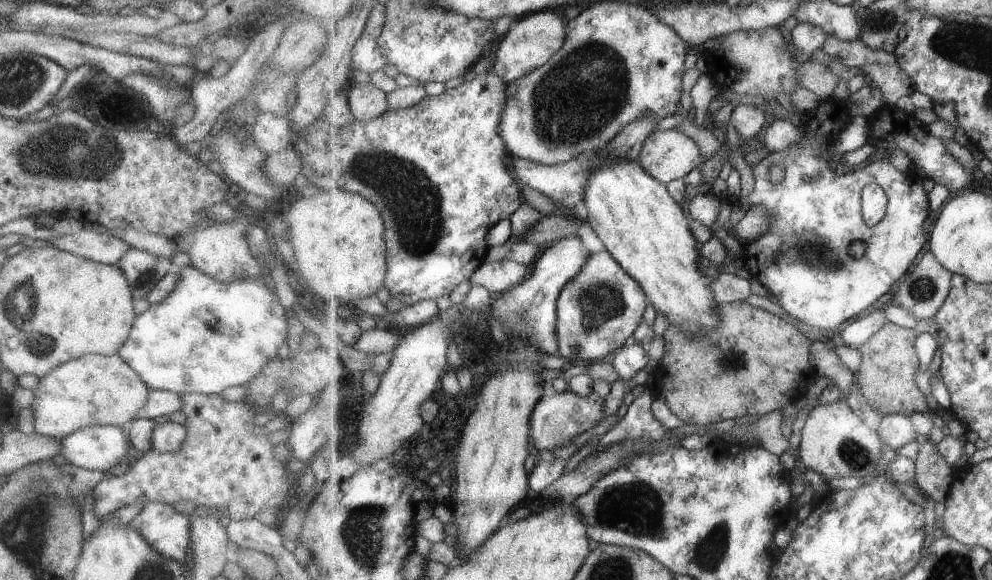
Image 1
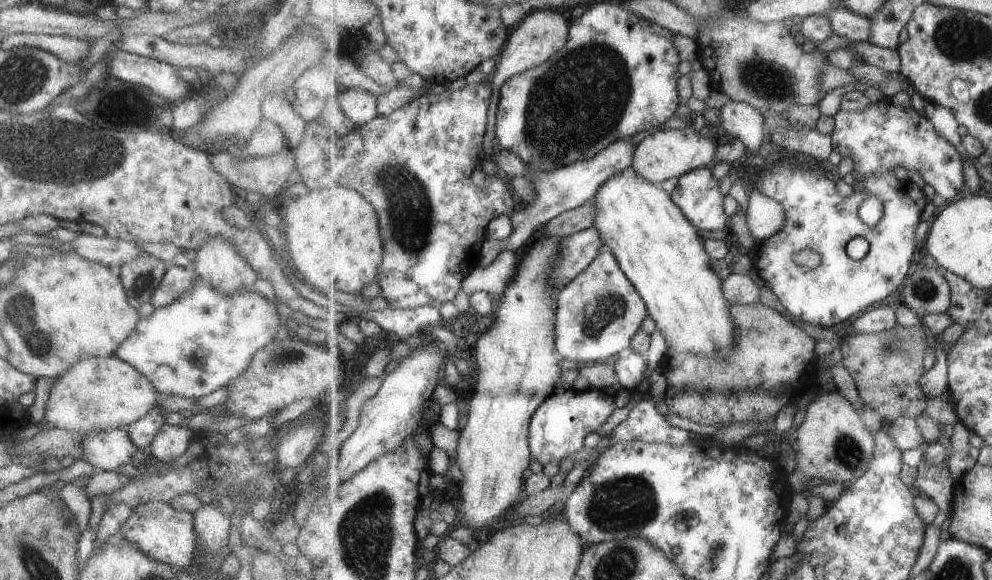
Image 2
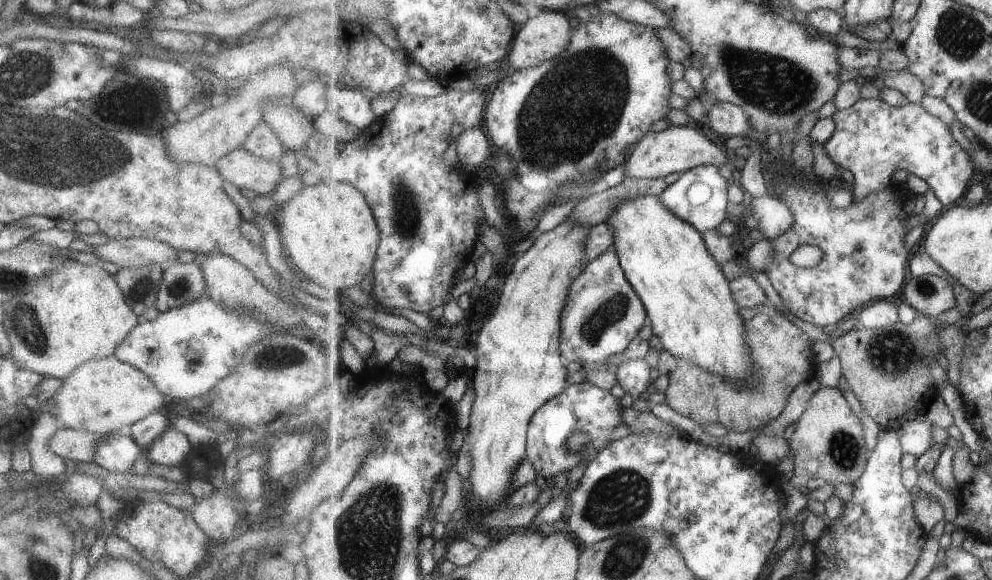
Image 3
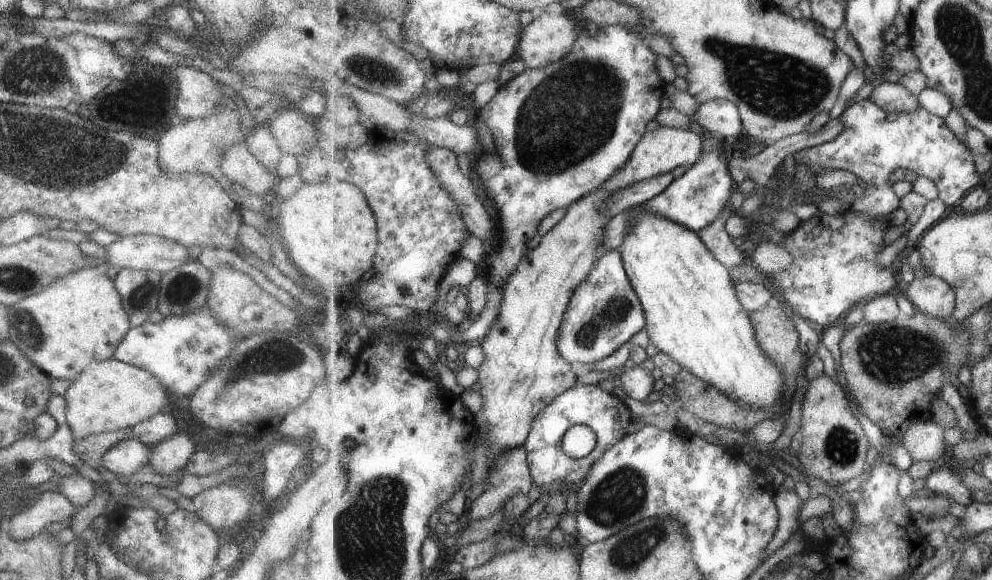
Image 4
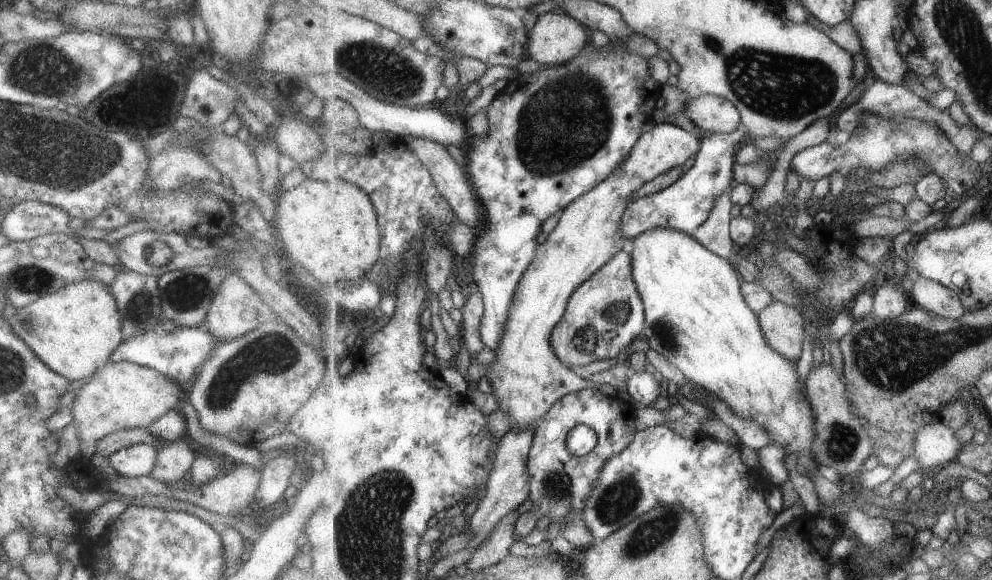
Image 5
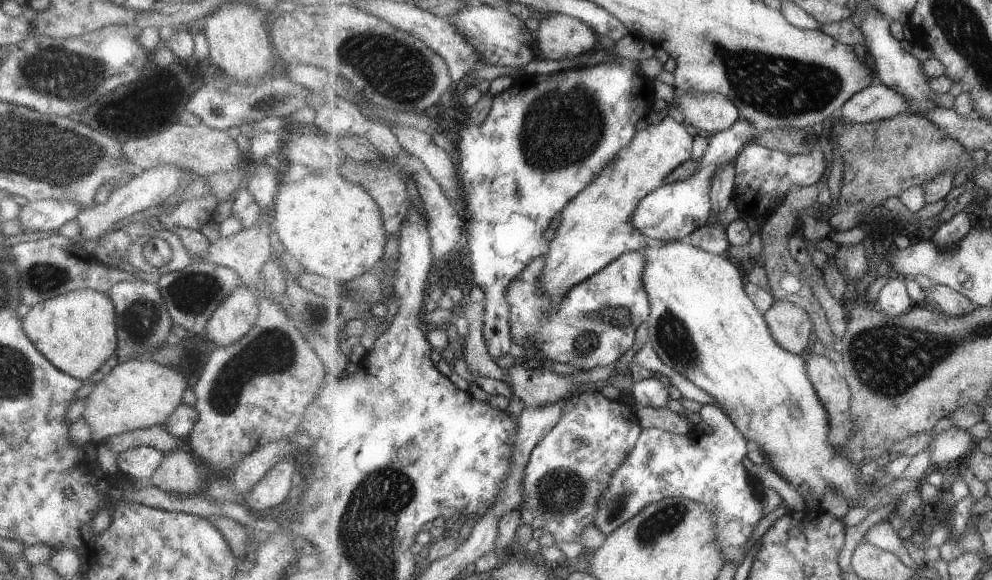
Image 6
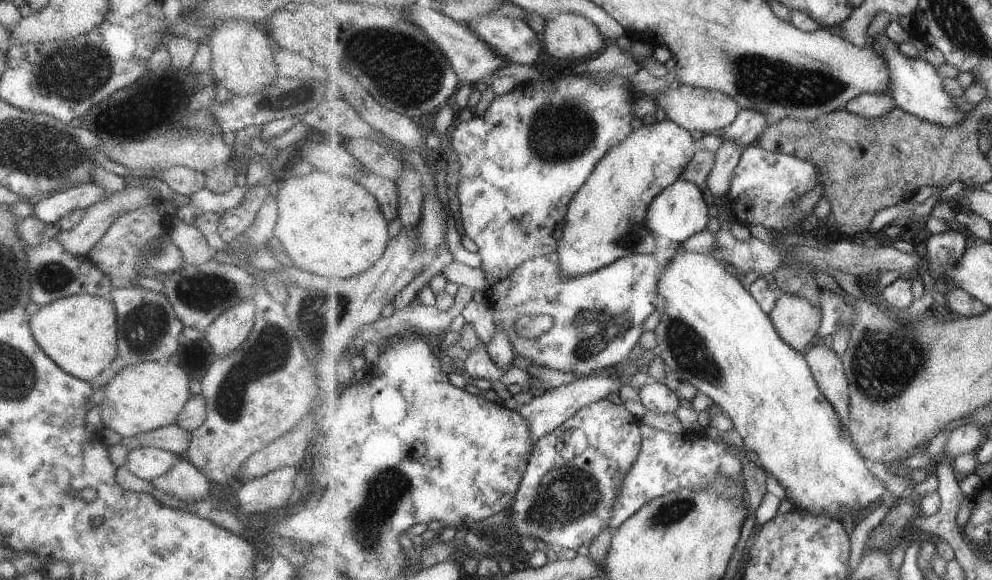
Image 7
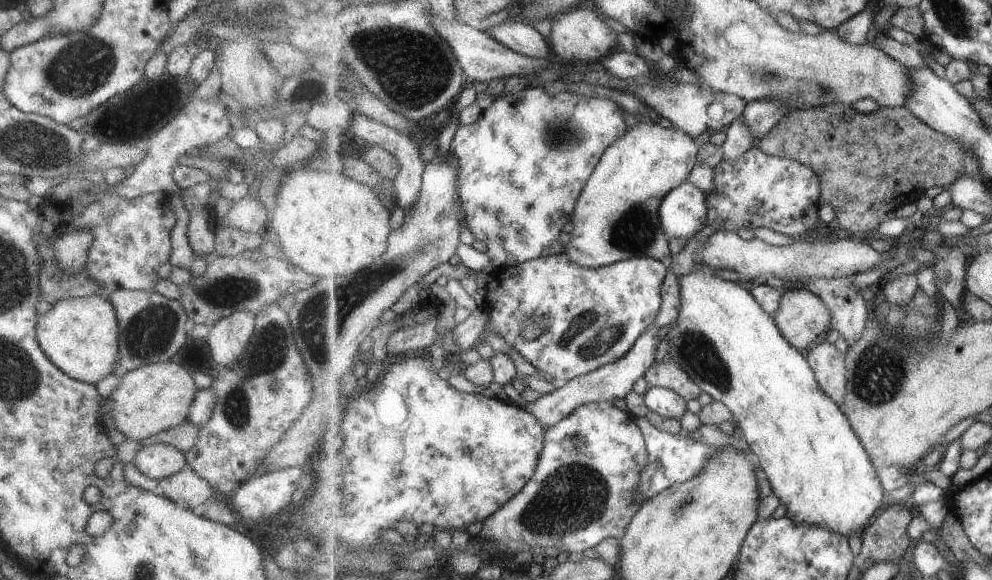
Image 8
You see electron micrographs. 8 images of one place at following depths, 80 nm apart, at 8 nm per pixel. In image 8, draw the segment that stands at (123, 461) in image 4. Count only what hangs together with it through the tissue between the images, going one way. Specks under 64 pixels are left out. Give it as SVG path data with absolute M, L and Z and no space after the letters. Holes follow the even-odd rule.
M155 443L141 447L131 463L143 476L156 481L178 473L186 465L184 453L172 446Z

